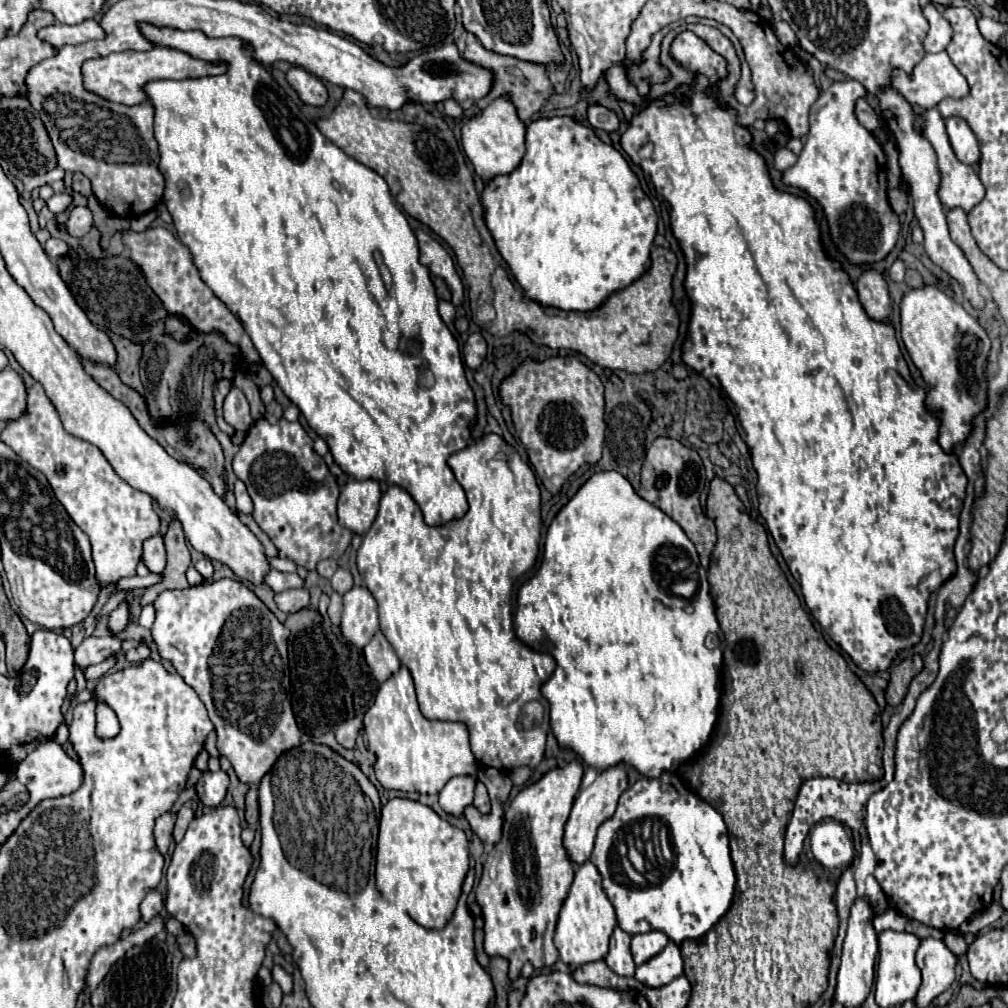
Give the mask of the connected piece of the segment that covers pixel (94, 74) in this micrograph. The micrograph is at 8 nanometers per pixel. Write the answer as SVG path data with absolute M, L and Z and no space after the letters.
M156 47L152 51L122 51L122 53L110 53L100 59L90 59L82 67L84 75L84 87L108 101L116 101L122 105L138 105L146 101L144 85L156 79L196 79L206 75L222 75L226 73L228 65L224 61L210 63L202 59L194 59L184 51L170 49L170 47Z

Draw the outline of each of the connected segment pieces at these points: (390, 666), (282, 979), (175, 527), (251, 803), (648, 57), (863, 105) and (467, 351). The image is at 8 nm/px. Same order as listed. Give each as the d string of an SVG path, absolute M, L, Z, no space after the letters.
M380 631L374 635L368 647L364 647L364 657L378 683L386 681L390 675L394 675L400 669L400 659L396 657L394 649Z
M274 965L272 967L272 977L274 977L274 981L280 985L280 989L282 989L282 993L292 993L292 987L294 987L294 983L292 983L292 977L282 969L282 967L278 967L278 965Z
M176 521L170 523L168 533L164 535L164 545L166 545L166 567L160 573L162 581L144 591L140 607L154 603L156 597L166 589L186 589L186 587L190 587L188 581L186 581L186 569L190 567L190 551L186 549L184 531L182 531L180 523L176 523Z
M250 785L248 793L246 793L246 811L244 811L244 819L248 823L248 827L254 831L258 825L258 791L256 785Z
M650 45L650 49L644 53L644 63L630 67L630 77L632 75L636 79L636 87L642 95L646 95L650 91L652 83L668 81L670 71L660 63L660 47L654 49L654 45Z
M858 99L858 101L856 101L854 113L856 113L858 123L860 123L862 127L866 127L870 133L874 133L874 129L876 129L878 123L880 123L880 119L878 119L878 115L874 113L874 109L866 103L866 99Z
M472 333L464 345L464 361L468 367L476 367L482 363L486 355L486 341L480 333Z

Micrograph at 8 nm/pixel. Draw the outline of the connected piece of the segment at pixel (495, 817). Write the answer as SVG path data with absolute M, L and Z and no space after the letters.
M466 807L464 811L464 817L466 821L470 823L472 831L478 835L478 839L486 845L494 845L500 841L500 835L502 835L502 811L498 809L498 813L488 813L488 815L482 815L476 807Z

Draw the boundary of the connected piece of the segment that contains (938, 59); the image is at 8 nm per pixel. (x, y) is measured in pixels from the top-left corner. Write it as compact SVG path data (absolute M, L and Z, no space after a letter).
M946 51L940 53L926 53L922 57L922 61L918 61L912 69L912 73L908 75L904 69L892 69L892 77L890 77L892 87L912 105L920 105L920 107L936 107L940 103L940 99L946 97L960 97L968 93L968 83L966 79L960 75L960 71L956 71L954 63L948 59Z

